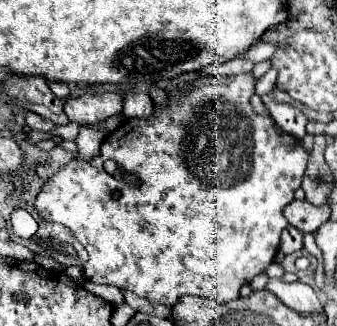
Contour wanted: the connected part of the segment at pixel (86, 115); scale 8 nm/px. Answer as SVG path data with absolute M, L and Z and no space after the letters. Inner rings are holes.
M106 92L100 96L82 96L76 100L66 100L64 112L72 122L78 124L98 124L104 122L106 118L112 118L122 112L124 98L114 92Z

